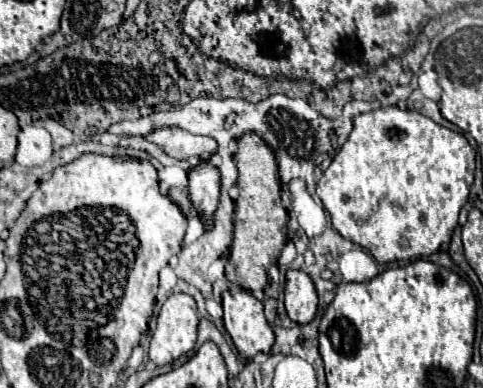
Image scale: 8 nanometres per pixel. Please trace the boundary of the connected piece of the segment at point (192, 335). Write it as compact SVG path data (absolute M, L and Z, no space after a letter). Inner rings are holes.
M173 293L165 305L161 307L161 313L157 317L157 329L151 337L149 345L149 359L155 365L173 365L181 361L181 357L189 355L195 347L197 341L197 325L199 325L199 315L197 315L197 305L191 295L185 293Z

